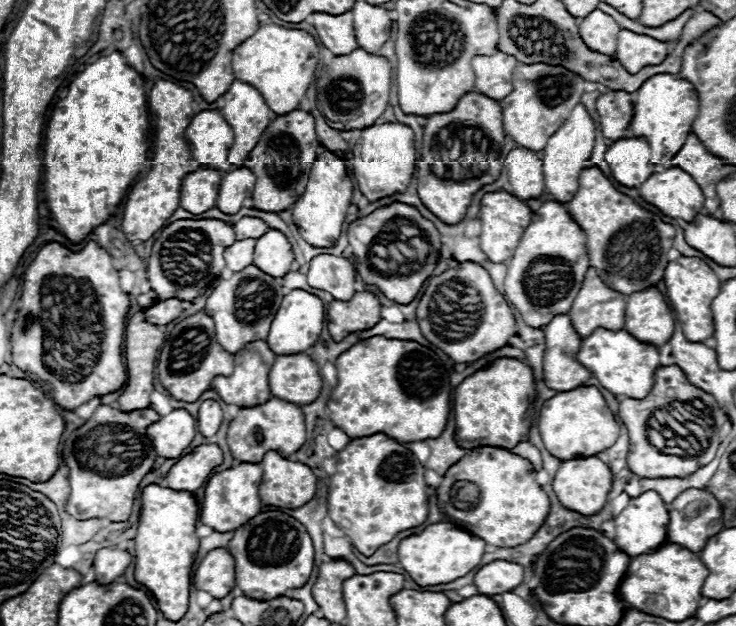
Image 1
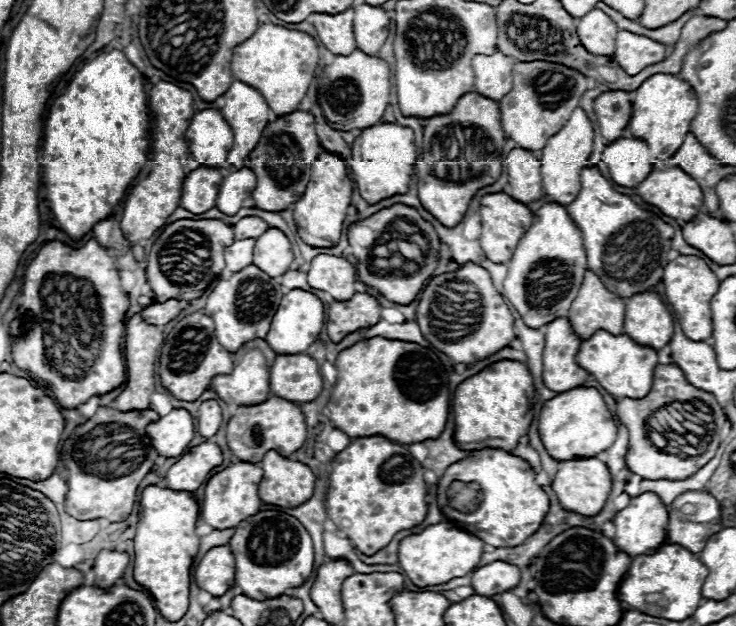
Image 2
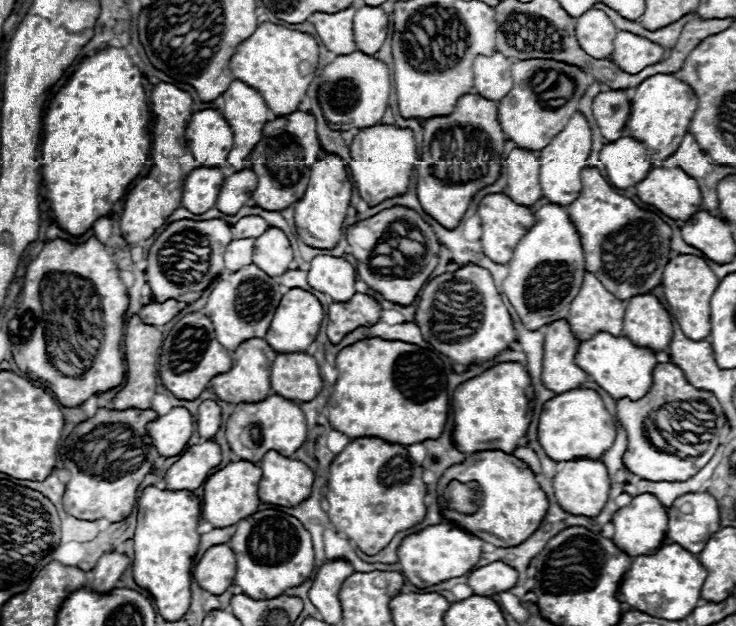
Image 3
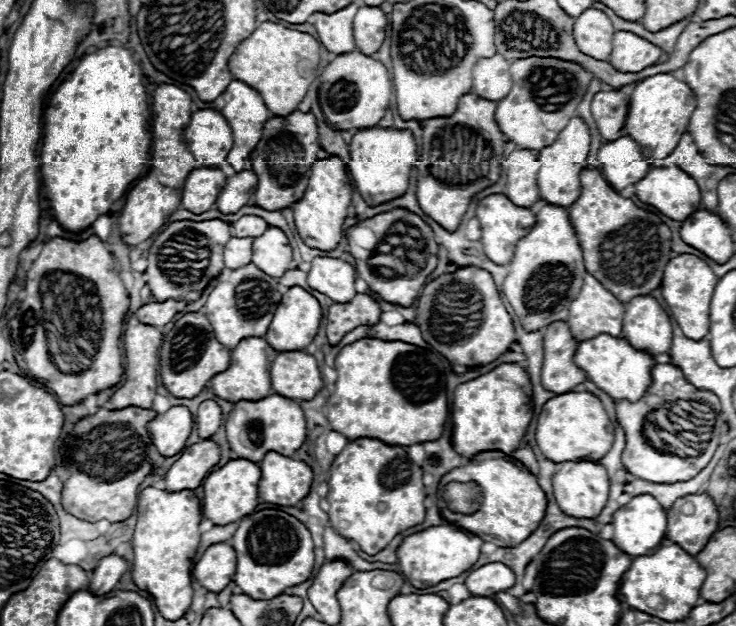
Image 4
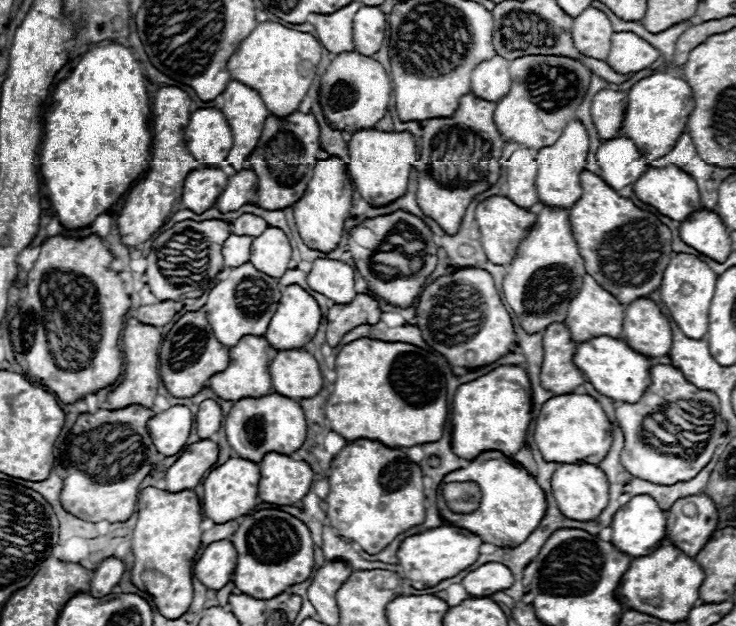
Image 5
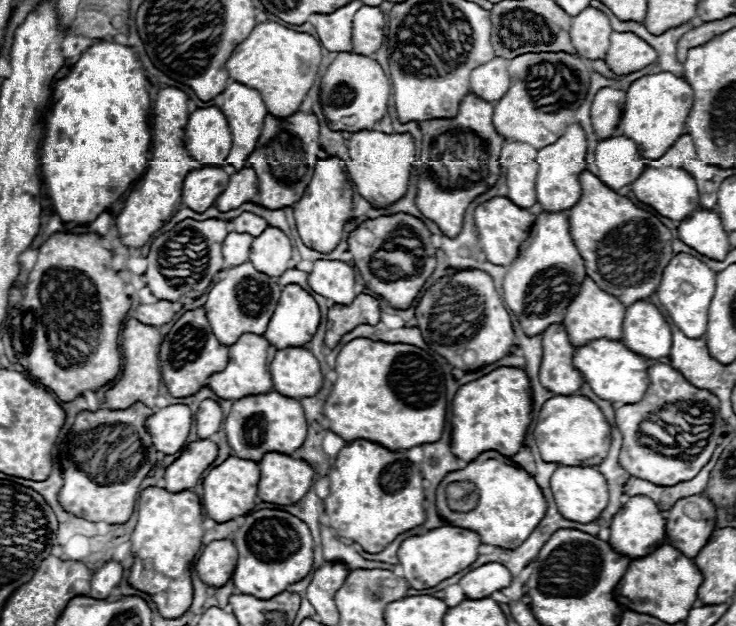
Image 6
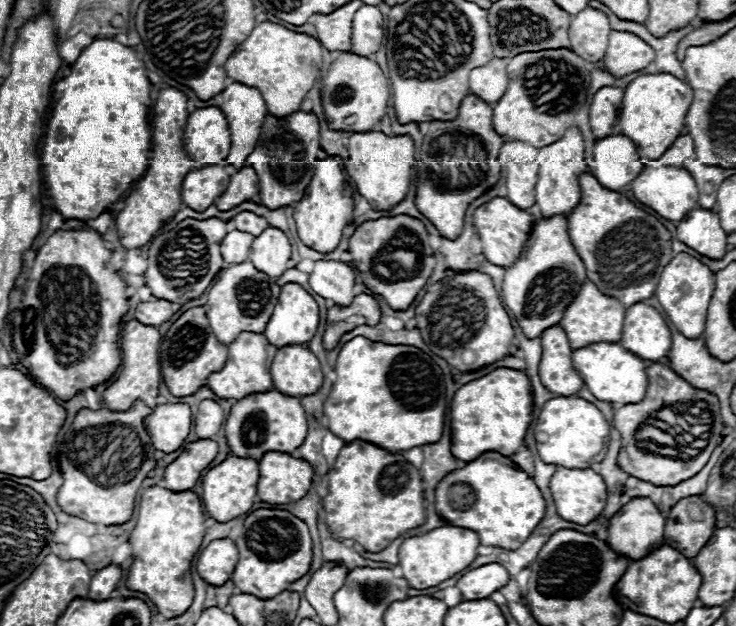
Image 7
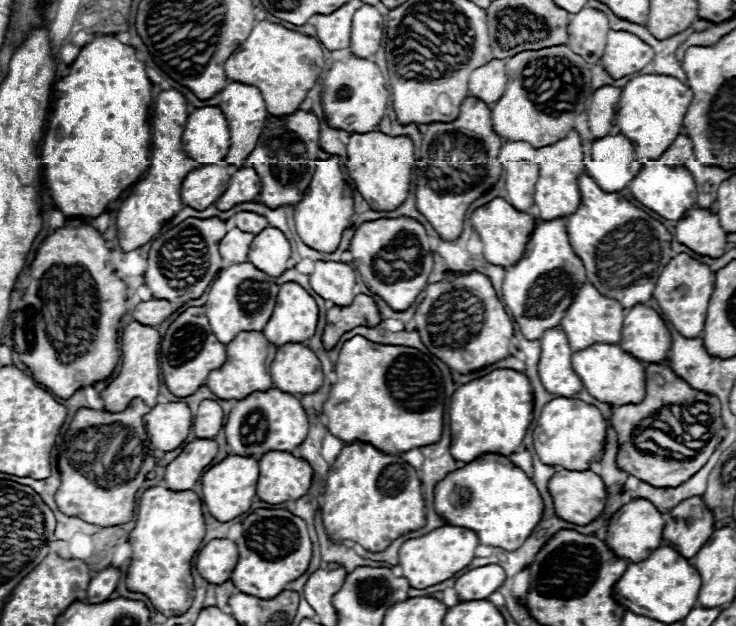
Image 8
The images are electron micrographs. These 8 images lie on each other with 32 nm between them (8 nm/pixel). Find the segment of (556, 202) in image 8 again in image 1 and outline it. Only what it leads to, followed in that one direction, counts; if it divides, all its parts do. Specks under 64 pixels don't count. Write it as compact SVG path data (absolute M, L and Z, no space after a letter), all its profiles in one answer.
M576 104L570 112L570 116L564 120L564 124L548 138L546 148L542 150L542 168L544 168L544 182L546 182L546 192L552 194L554 200L566 204L570 198L574 198L578 190L578 174L588 166L586 162L590 160L592 148L596 140L596 124L588 110L582 104Z

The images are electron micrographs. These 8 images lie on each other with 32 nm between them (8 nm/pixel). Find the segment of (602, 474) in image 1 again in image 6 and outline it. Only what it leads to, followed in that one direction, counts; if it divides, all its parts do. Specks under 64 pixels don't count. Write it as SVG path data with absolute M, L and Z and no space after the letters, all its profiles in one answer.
M558 466L552 474L550 488L558 506L558 512L564 518L574 522L592 522L608 504L608 484L606 478L594 466Z

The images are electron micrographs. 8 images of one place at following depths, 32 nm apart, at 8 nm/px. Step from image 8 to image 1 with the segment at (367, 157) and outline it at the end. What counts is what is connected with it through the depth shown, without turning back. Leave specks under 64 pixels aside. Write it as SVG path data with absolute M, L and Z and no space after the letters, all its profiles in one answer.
M386 122L374 124L362 130L358 144L352 150L352 162L349 166L358 188L370 202L376 202L392 192L404 192L412 180L416 168L416 150L414 150L414 132L406 124Z

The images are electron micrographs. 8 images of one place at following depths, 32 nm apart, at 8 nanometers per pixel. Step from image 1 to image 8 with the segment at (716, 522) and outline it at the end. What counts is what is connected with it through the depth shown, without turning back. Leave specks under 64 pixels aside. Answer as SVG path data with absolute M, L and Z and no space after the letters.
M700 496L682 500L668 512L664 526L664 540L684 558L692 558L708 542L714 532L712 510Z

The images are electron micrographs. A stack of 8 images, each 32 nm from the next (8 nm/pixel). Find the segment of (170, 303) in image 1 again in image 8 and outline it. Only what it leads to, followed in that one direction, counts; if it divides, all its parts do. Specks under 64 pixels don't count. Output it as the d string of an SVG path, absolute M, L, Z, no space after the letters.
M150 300L150 302L140 302L134 308L132 316L136 322L140 322L144 326L158 326L176 310L178 310L178 306L168 300Z

